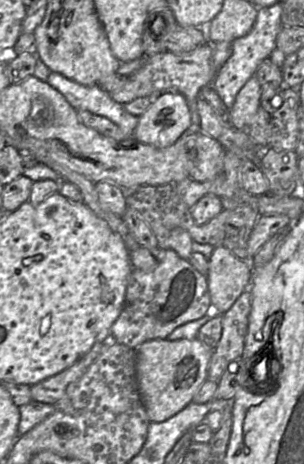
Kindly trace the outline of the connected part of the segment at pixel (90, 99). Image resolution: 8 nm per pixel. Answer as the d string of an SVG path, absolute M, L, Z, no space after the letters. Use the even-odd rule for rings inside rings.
M51 71L46 82L61 93L75 110L103 116L115 123L128 137L133 137L139 117L128 113L99 85L82 85Z

